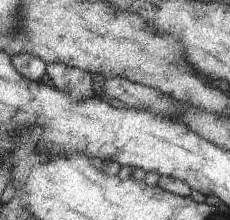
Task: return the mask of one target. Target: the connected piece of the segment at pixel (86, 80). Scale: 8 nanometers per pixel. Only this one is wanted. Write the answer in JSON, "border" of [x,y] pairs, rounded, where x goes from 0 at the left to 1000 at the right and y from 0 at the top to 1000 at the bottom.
{"border":[[[226,286],[204,295],[204,341],[252,409],[304,427],[322,455],[383,455],[422,432],[400,409],[400,336],[378,318],[278,286]]]}

